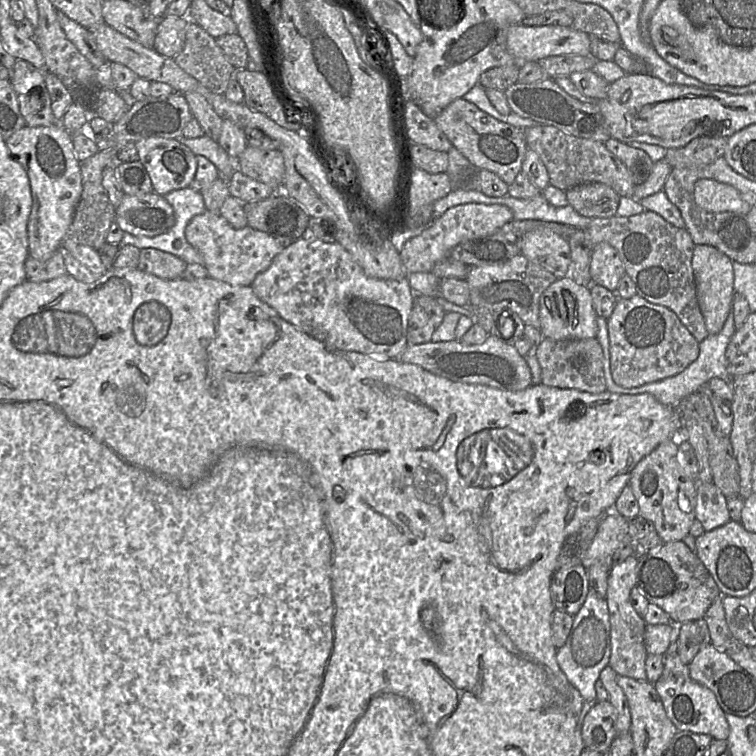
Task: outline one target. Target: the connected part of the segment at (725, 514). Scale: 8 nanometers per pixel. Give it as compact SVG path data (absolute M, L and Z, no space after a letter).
M698 483L696 519L706 532L725 525L730 518L727 497L713 483Z

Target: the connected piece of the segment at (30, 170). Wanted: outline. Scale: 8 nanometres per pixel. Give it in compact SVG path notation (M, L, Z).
M60 123L25 126L5 143L11 156L24 168L29 178L32 197L27 223L29 255L38 260L47 260L60 249L82 194L80 162L74 154L72 135Z

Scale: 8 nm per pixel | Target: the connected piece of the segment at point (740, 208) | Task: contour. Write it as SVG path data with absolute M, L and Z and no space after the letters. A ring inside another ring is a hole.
M711 179L696 181L694 200L700 208L712 213L730 211L736 214L746 214L751 209L736 188Z

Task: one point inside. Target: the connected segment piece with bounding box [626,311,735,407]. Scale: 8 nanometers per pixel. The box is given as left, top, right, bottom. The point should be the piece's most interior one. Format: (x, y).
(711, 363)

